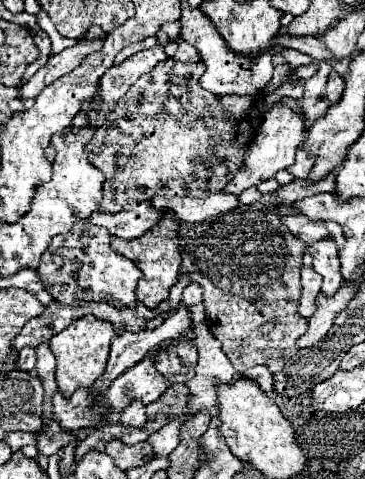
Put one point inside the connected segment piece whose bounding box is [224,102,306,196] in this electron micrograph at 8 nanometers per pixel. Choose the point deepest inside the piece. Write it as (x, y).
(274, 147)

